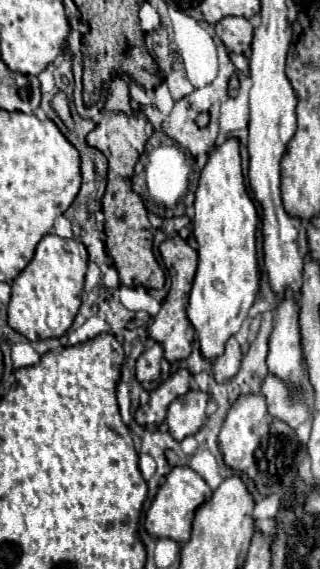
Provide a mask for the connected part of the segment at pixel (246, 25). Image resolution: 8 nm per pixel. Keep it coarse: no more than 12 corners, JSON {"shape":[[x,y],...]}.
{"shape":[[228,16],[216,24],[228,52],[250,48],[254,28],[246,18]]}

